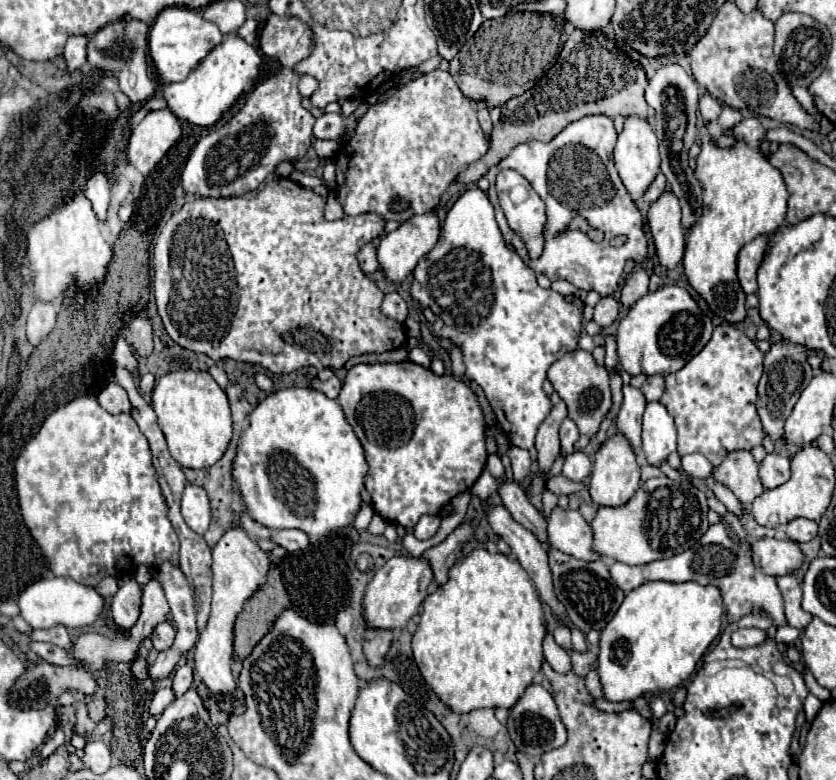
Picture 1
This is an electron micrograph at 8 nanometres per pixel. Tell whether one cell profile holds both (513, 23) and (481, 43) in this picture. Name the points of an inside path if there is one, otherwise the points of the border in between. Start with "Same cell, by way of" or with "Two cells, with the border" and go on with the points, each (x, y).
Same cell, by way of (496, 34)

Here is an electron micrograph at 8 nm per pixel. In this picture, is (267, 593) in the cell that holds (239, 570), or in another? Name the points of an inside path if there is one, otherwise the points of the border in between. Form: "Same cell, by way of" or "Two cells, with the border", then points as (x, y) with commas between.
Two cells, with the border (235, 658), (233, 625), (235, 624), (236, 616), (242, 611), (244, 602), (251, 598), (254, 592), (264, 584), (271, 564)

